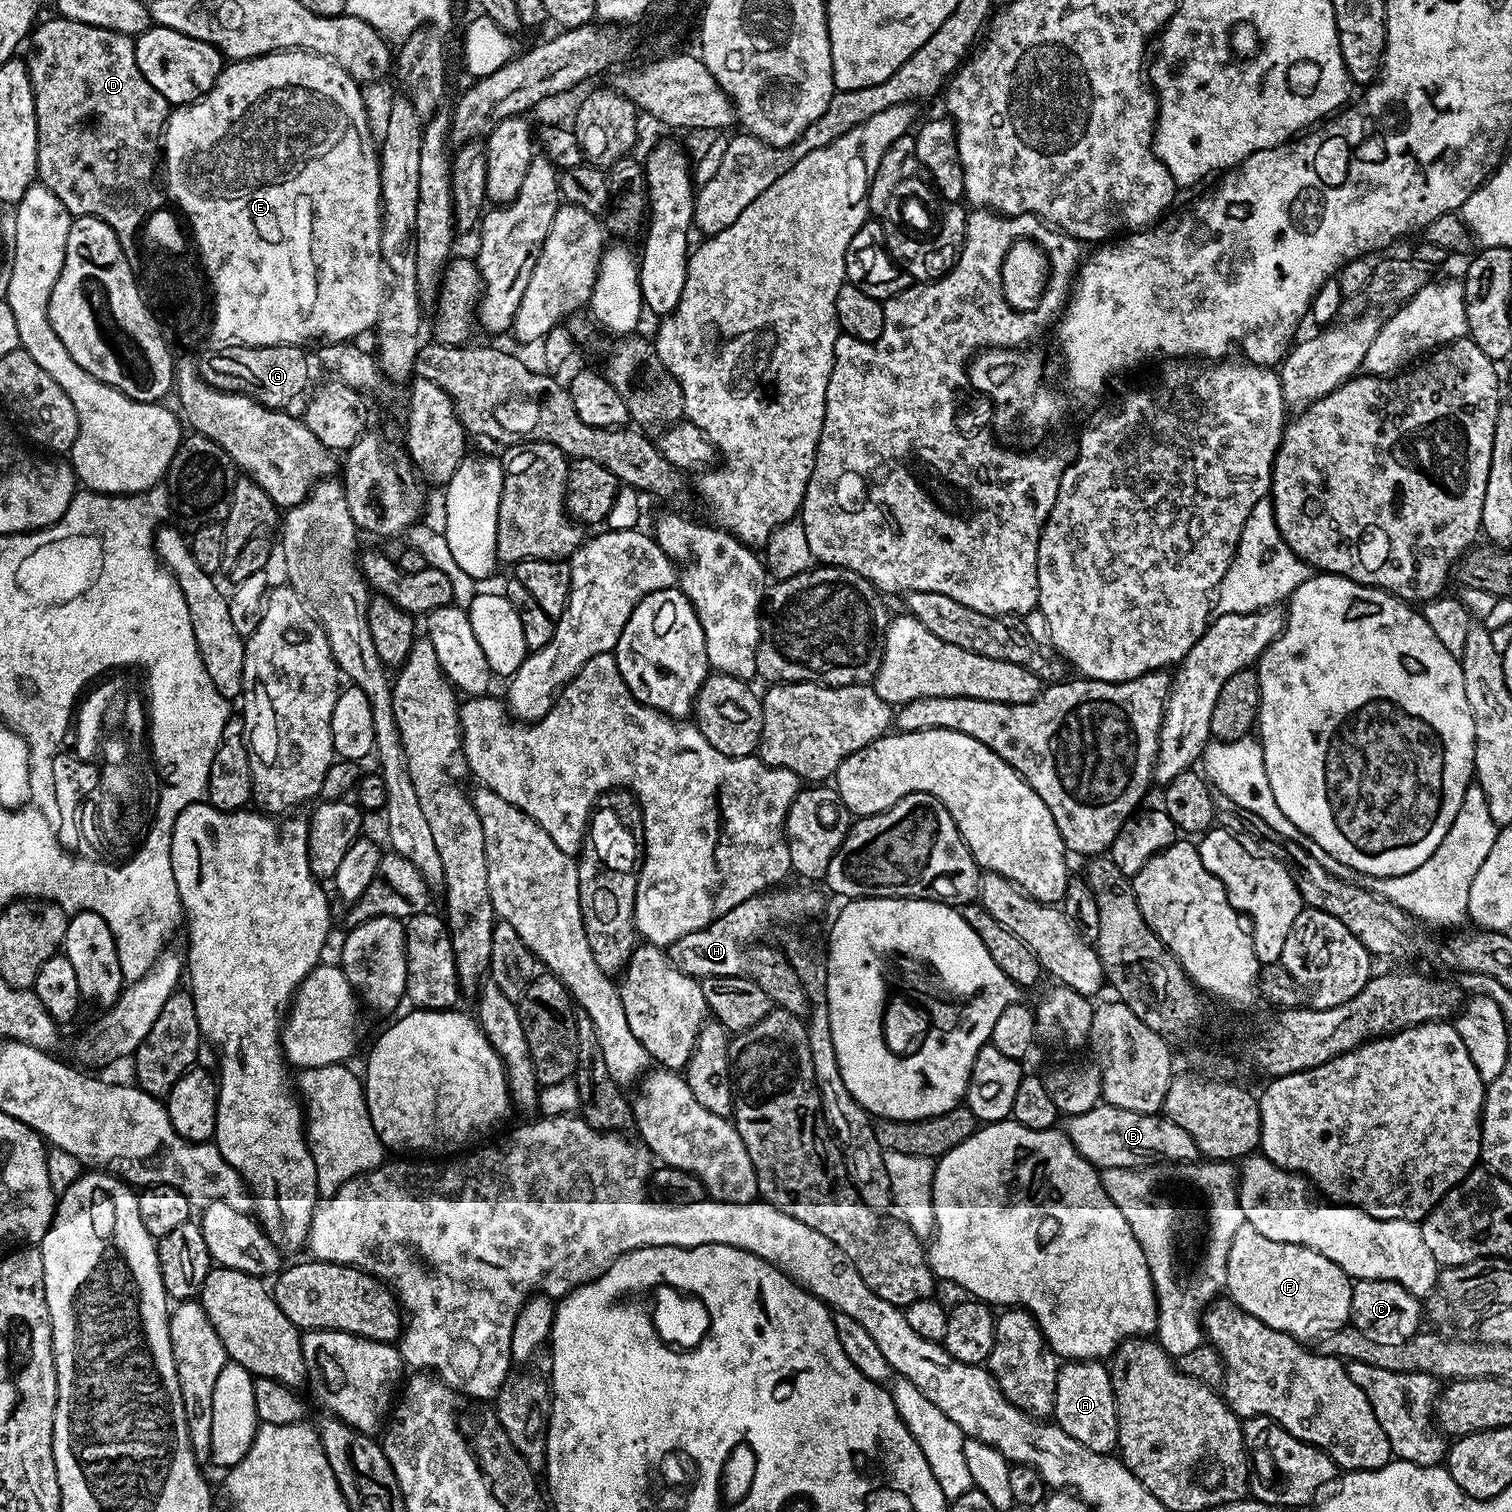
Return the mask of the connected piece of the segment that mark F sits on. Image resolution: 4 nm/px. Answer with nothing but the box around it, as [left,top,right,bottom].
[1225,1222,1354,1342]

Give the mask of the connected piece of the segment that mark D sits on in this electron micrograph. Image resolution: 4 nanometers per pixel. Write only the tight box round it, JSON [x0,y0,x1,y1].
[26,18,170,249]

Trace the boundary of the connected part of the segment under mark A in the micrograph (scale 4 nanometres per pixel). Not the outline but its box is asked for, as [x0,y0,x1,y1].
[1054,1360,1117,1454]

